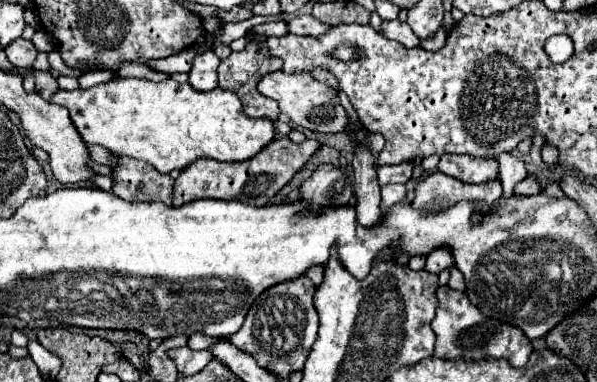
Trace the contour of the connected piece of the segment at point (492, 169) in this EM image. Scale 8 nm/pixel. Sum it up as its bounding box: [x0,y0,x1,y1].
[437,154,499,184]

